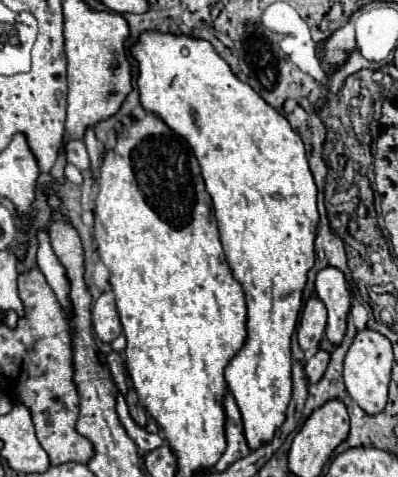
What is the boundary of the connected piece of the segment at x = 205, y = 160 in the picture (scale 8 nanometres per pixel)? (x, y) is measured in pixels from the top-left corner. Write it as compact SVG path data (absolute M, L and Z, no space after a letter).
M141 33L141 37L137 39L137 43L131 47L131 55L135 57L137 65L139 65L139 77L137 77L137 87L139 87L139 99L141 105L145 107L145 111L159 115L177 135L181 135L193 149L199 165L201 165L201 175L205 179L205 187L207 193L211 195L213 201L213 209L215 209L215 217L217 217L217 225L219 225L219 233L221 233L221 243L225 249L225 257L227 263L235 275L235 279L241 283L243 291L245 291L245 301L247 301L247 339L243 343L243 347L237 351L237 355L229 361L229 365L225 367L225 381L229 391L233 393L241 417L243 417L243 427L245 427L245 439L249 449L259 449L261 445L269 443L275 435L275 431L283 425L285 421L285 411L287 405L291 401L291 335L295 331L297 325L297 317L301 311L301 295L303 295L303 287L307 281L307 271L313 267L315 263L315 249L313 249L313 241L317 235L317 225L319 225L319 213L317 213L317 187L313 181L313 175L309 171L307 165L307 157L305 157L305 145L301 141L301 137L291 129L289 121L277 113L259 93L255 93L247 83L239 81L231 67L227 65L227 61L213 49L213 45L205 39L195 39L189 35L175 35L175 33Z

